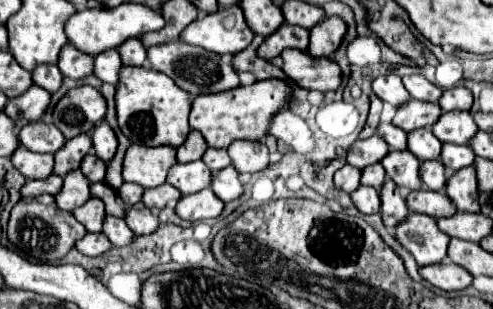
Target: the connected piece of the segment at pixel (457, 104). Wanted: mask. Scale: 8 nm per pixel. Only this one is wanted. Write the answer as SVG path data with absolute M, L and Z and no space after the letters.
M450 88L450 90L444 90L444 96L440 100L440 108L444 112L470 110L472 102L474 102L474 96L468 88Z

